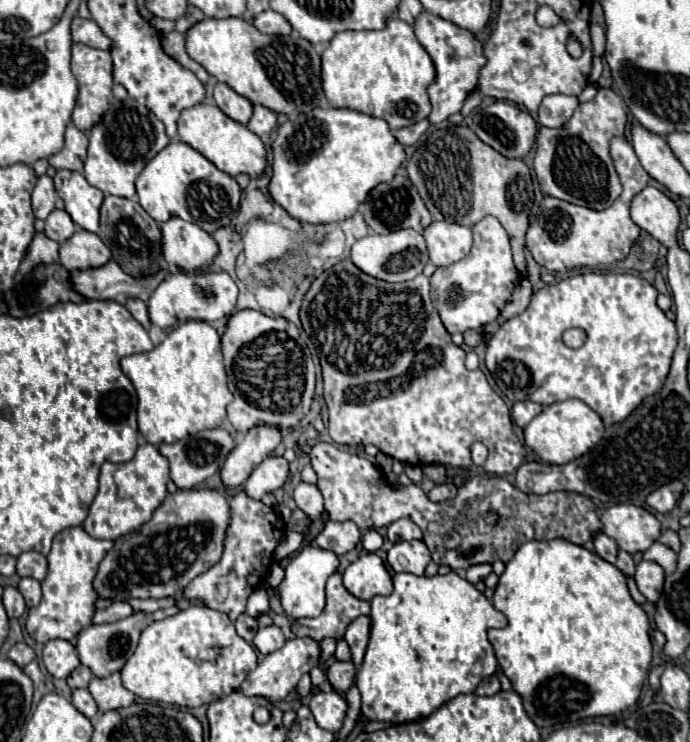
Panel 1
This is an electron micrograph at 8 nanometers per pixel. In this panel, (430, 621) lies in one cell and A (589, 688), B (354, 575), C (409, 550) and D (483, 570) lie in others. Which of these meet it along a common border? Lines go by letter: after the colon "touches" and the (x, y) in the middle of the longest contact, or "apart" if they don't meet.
A: touches (496, 628)
B: touches (389, 593)
C: touches (410, 573)
D: touches (467, 580)

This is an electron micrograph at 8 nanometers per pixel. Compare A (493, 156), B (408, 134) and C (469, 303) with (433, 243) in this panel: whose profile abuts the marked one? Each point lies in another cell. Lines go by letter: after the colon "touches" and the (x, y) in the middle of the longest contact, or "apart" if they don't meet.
A: touches (455, 223)
B: apart
C: touches (465, 255)

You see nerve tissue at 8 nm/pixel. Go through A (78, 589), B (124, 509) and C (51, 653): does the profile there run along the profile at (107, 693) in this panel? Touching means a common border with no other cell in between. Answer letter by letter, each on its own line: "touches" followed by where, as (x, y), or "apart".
A: apart
B: apart
C: apart

